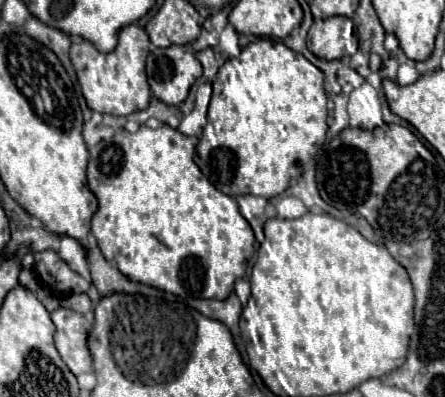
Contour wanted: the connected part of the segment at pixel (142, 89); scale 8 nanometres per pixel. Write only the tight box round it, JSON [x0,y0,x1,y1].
[71,26,151,116]

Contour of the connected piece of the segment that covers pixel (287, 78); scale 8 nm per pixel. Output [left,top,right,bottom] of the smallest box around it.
[196,38,327,198]

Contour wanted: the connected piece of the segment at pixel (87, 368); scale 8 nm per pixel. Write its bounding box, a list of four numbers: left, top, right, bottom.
[51,308,91,374]

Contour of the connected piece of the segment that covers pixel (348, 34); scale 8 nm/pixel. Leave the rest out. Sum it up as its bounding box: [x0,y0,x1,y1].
[309,16,357,60]

